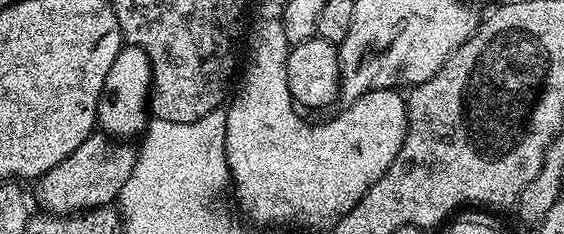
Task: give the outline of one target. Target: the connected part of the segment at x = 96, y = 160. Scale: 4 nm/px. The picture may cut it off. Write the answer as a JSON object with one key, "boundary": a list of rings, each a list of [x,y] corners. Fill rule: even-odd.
{"boundary":[[[100,130],[94,131],[74,152],[67,154],[59,166],[37,177],[37,204],[41,207],[38,209],[50,216],[75,216],[78,212],[112,205],[121,195],[123,182],[127,182],[131,170],[135,170],[138,149],[129,144],[132,143],[122,142]]]}

